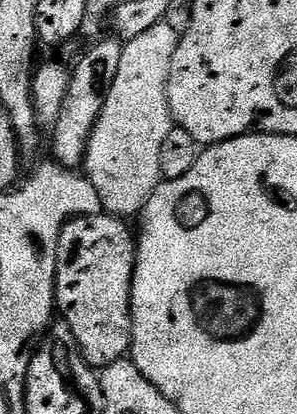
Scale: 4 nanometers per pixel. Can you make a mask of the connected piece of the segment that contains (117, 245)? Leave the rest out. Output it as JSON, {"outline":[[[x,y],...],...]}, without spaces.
{"outline":[[[101,212],[92,217],[76,217],[61,231],[55,272],[55,304],[62,320],[73,331],[87,364],[101,371],[124,360],[131,352],[131,284],[135,274],[137,237],[126,220]]]}

